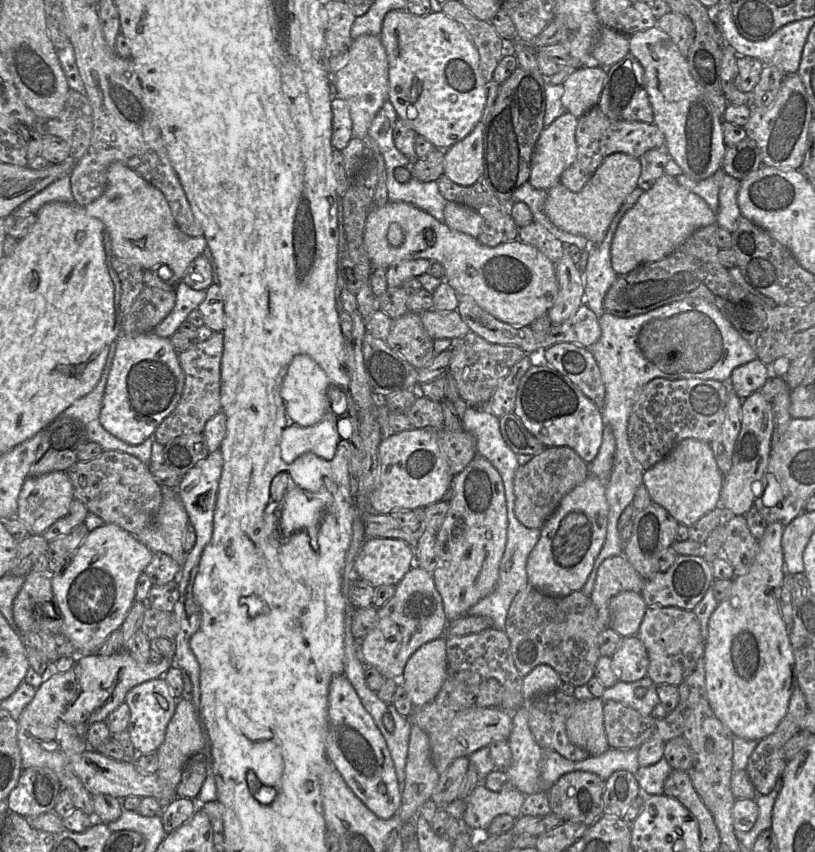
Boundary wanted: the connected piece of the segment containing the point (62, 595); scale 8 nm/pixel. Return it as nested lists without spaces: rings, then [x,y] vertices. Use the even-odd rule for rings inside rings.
[[[103,523],[90,531],[64,569],[54,573],[52,592],[62,614],[61,637],[70,641],[80,654],[97,653],[113,631],[120,629],[135,601],[136,583],[150,564],[154,553],[132,534],[116,524]]]

